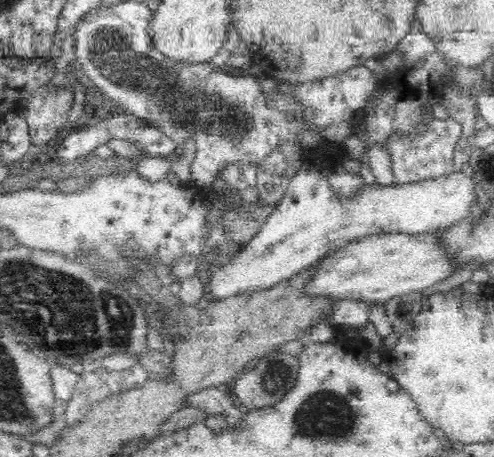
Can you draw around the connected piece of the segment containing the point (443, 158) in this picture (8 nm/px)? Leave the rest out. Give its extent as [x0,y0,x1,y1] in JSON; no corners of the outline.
[387,116,463,184]

